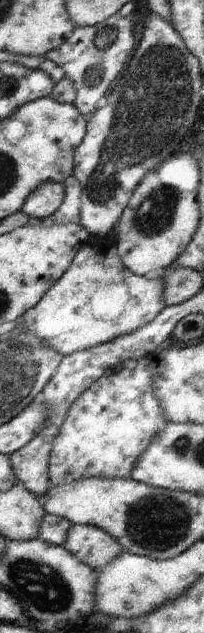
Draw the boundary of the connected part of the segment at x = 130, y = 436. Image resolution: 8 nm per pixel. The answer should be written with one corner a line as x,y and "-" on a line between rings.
150,357
120,362
74,400
50,452
49,476
65,484
80,478
128,478
152,438
170,424
152,392
151,367

